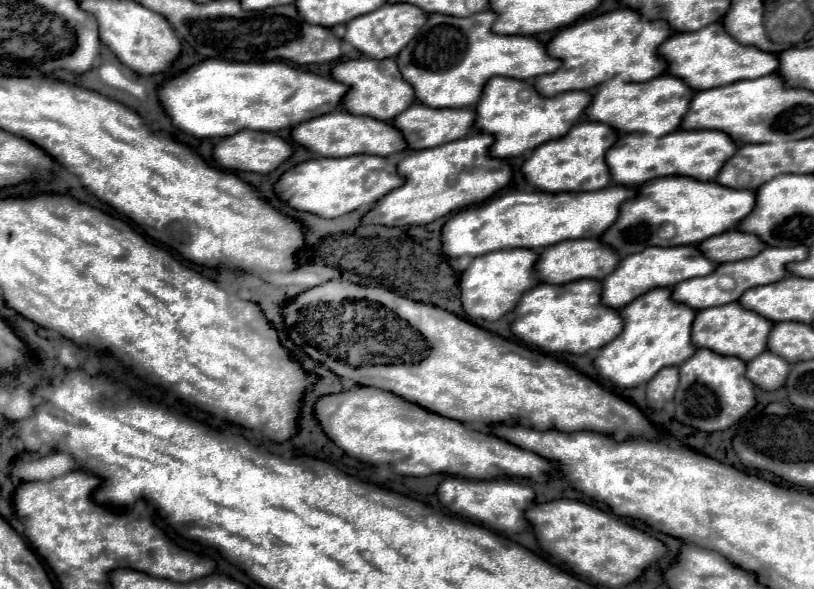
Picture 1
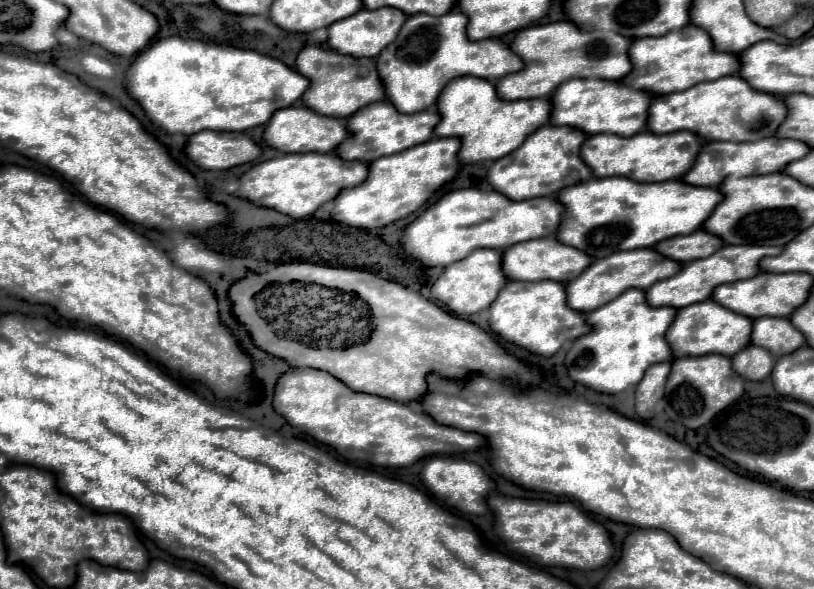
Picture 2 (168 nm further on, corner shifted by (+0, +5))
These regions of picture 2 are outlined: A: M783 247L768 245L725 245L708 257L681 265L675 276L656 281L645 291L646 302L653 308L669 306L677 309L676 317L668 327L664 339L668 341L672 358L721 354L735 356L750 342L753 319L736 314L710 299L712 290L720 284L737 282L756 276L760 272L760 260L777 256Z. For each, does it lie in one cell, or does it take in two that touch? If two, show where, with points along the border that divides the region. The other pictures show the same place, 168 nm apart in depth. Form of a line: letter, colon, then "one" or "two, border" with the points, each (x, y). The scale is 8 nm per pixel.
A: two, border (709, 299), (690, 303), (677, 309)

